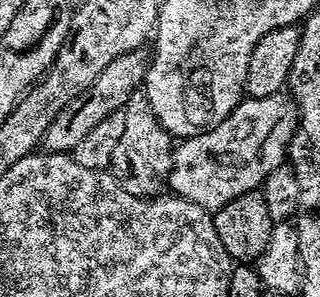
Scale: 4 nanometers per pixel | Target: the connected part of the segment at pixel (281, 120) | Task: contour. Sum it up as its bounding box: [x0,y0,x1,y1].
[167,93,300,213]

